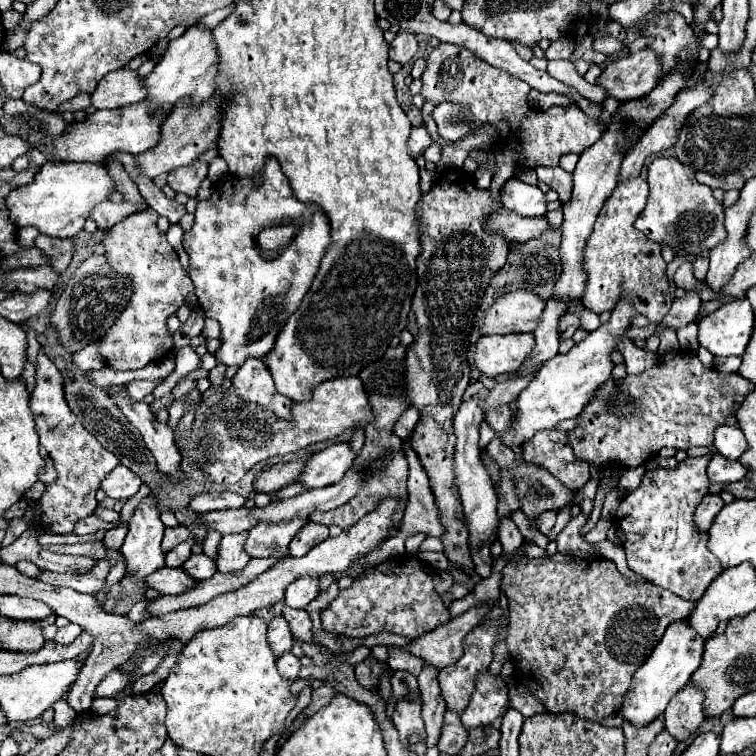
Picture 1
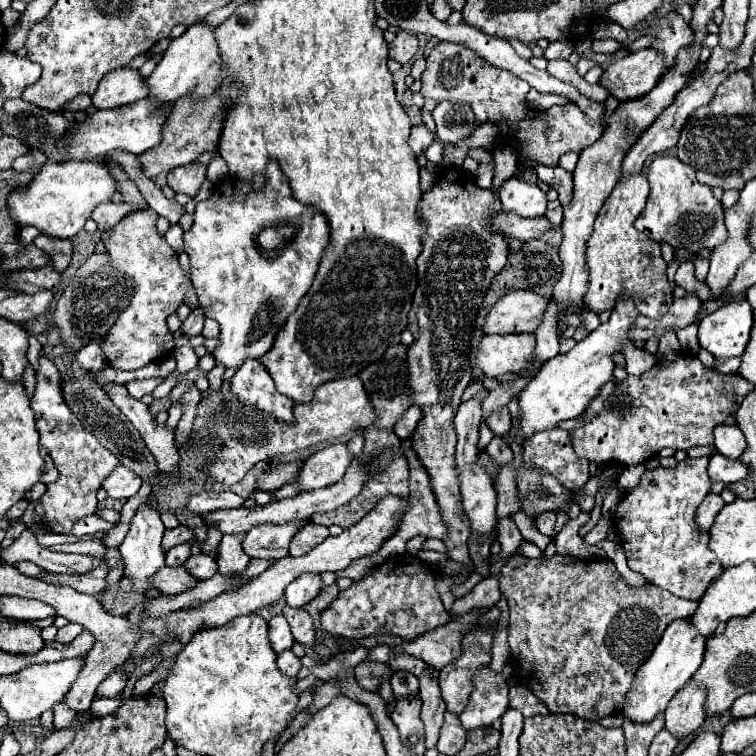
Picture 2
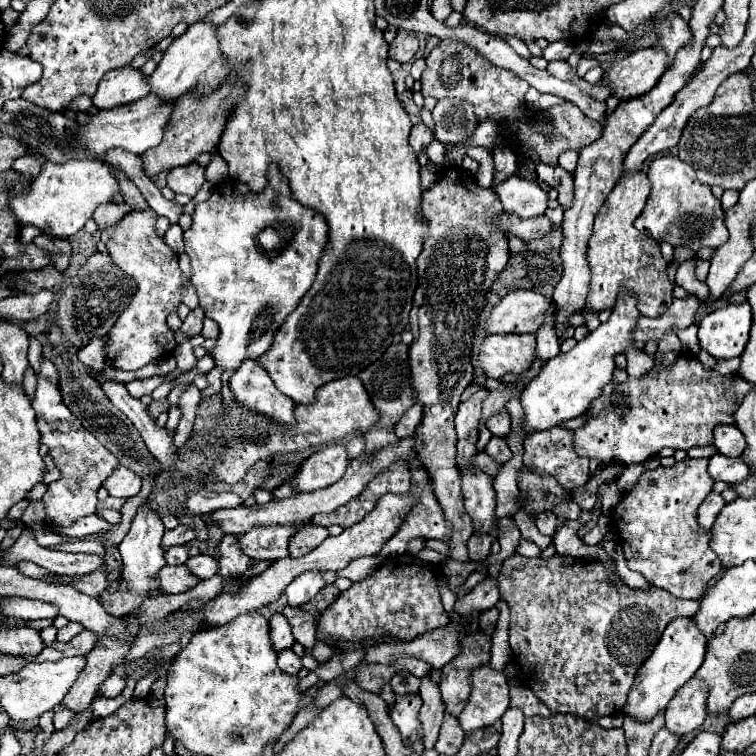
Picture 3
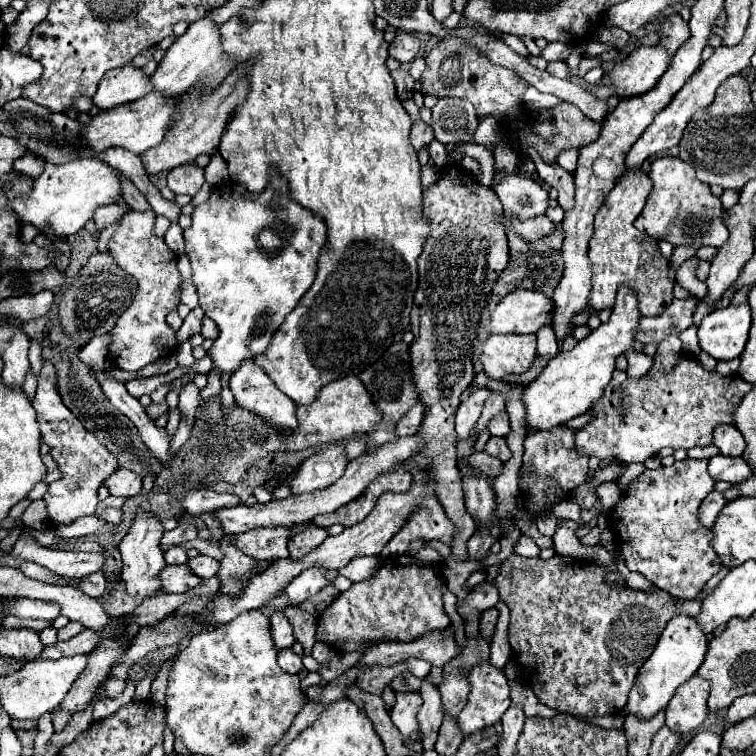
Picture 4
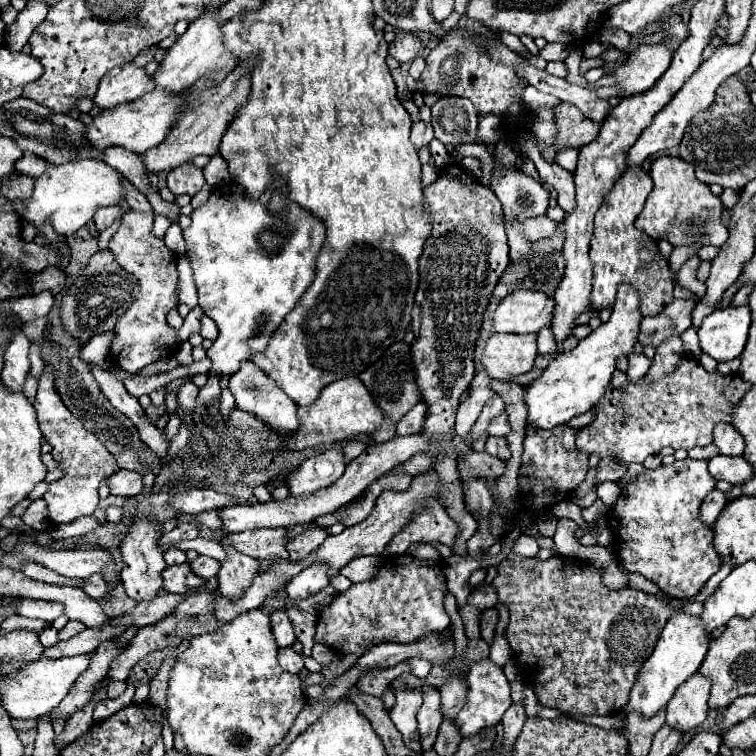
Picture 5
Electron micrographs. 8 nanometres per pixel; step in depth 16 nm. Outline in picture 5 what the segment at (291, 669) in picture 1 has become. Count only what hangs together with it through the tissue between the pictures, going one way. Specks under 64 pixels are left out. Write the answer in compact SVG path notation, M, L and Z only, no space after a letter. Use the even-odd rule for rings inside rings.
M282 648L278 652L278 664L290 672L290 674L300 674L304 670L304 662L302 662L302 656L296 654L292 648Z

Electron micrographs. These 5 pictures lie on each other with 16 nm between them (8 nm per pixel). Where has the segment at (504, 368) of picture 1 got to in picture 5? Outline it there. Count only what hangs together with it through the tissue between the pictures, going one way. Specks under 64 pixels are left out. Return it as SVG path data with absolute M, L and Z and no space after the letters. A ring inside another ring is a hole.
M492 334L480 358L490 378L506 380L528 372L536 358L536 334Z

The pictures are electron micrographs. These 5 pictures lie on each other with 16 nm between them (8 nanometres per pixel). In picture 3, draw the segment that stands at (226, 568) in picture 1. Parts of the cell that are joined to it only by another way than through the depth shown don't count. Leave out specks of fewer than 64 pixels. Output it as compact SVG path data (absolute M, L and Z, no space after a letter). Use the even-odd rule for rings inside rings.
M224 536L218 550L220 550L220 560L218 560L220 576L236 578L248 570L252 560L240 548L240 536Z

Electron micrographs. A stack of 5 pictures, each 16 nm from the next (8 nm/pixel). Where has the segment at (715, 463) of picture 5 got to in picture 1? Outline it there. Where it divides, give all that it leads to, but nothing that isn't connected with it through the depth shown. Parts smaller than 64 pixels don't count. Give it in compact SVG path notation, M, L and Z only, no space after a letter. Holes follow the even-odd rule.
M714 454L714 458L708 464L708 480L728 484L728 482L738 482L746 476L746 468L738 460L728 460L720 454Z

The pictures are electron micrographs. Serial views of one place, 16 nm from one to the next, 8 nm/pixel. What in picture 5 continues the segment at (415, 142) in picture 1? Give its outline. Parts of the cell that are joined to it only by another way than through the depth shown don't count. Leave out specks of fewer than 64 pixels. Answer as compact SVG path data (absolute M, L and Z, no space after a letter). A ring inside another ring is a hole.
M420 120L420 122L416 122L416 124L412 126L410 140L412 140L412 144L414 144L416 148L422 148L422 146L430 144L432 138L434 138L434 130L432 130L430 124L424 124L424 122Z

